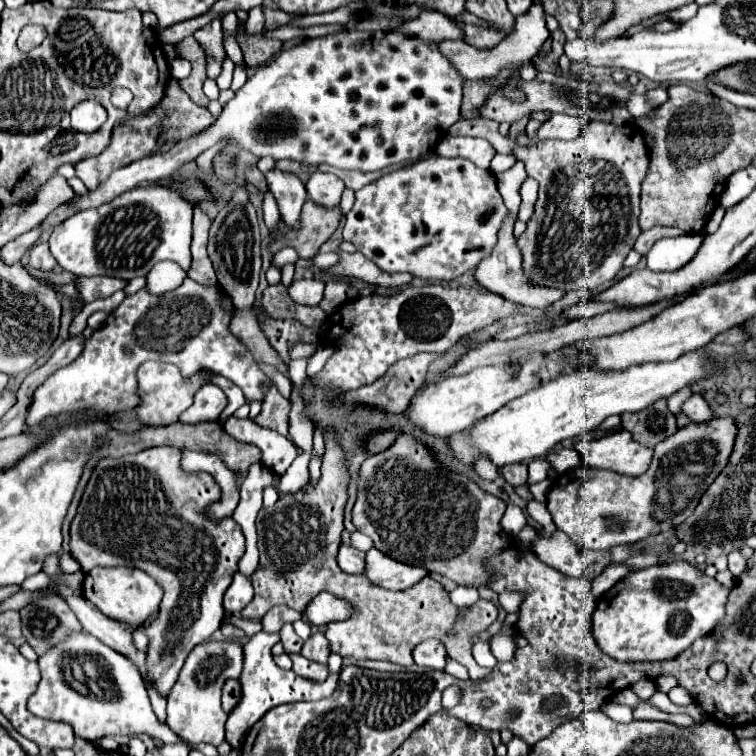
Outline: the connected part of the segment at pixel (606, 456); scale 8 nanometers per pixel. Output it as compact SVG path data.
M626 430L612 432L608 436L598 438L598 440L578 440L574 444L574 448L580 452L582 462L586 466L608 468L612 472L620 472L620 474L626 474L626 476L640 476L640 474L644 474L648 470L650 462L652 462L652 454L654 454L654 448L640 446L640 442L636 442L632 438L632 434L628 434Z

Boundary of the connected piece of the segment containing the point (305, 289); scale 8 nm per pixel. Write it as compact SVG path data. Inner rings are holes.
M298 280L288 288L288 294L294 302L306 304L306 306L316 306L322 300L324 292L324 282L322 280Z

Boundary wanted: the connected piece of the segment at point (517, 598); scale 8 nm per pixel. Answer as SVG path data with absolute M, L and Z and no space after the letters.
M504 592L504 594L498 596L500 606L502 606L506 612L516 612L518 606L520 606L520 602L522 602L522 598L524 598L524 596L518 594L518 592Z

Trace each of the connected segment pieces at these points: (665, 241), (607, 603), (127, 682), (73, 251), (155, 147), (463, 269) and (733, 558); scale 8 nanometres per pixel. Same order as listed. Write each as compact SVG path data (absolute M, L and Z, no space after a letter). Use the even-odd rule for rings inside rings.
M684 234L684 236L676 236L676 238L662 238L646 254L648 268L654 272L678 270L688 260L692 260L692 256L700 248L700 244L702 244L700 234L696 234L696 236Z
M688 562L656 564L636 570L598 598L594 638L598 648L618 662L672 660L716 626L724 616L726 598L728 590L724 586Z
M80 630L80 634L70 634L60 646L54 646L48 650L48 654L38 656L38 666L42 672L42 680L38 684L38 690L28 700L28 710L34 716L40 718L52 718L60 722L72 724L74 732L84 740L96 740L102 736L150 736L160 742L180 742L180 738L168 728L162 726L148 702L148 694L144 690L144 682L140 678L140 672L124 654L116 654L110 646L104 646L98 638L92 638L86 630ZM62 652L74 652L74 654L90 654L90 656L102 656L102 662L106 670L100 670L98 684L80 684L80 678L74 674L76 664L80 658L64 658L64 670L68 670L68 684L64 680L64 674L60 670L60 656Z
M164 186L132 188L120 194L120 198L106 202L104 206L76 212L68 216L64 222L60 222L50 234L50 252L54 254L58 264L64 270L72 272L74 276L112 276L132 280L136 276L146 276L148 270L162 260L178 262L188 272L192 266L190 234L192 234L192 206L184 202L176 192Z
M170 78L168 86L164 88L164 98L152 110L148 110L148 114L140 114L140 118L132 116L126 122L122 122L120 126L116 126L116 130L112 132L112 142L104 150L104 154L78 162L76 176L88 186L88 190L94 190L96 186L100 186L100 182L106 182L114 170L158 152L164 144L168 144L172 140L182 140L182 138L188 138L188 134L196 134L198 130L202 130L204 126L208 126L212 122L210 118L214 118L214 116L206 108L196 106L188 98L188 94L180 88L180 82L176 78Z
M432 156L418 160L406 168L384 174L376 182L360 188L352 210L344 216L344 240L352 242L358 252L376 262L384 272L408 272L422 280L450 282L474 270L498 242L500 226L508 220L506 208L498 190L498 180L490 170L476 166L466 158Z
M732 552L732 554L728 556L728 568L730 568L730 572L732 572L734 576L740 576L740 574L744 572L744 568L746 568L746 560L742 558L740 552Z

